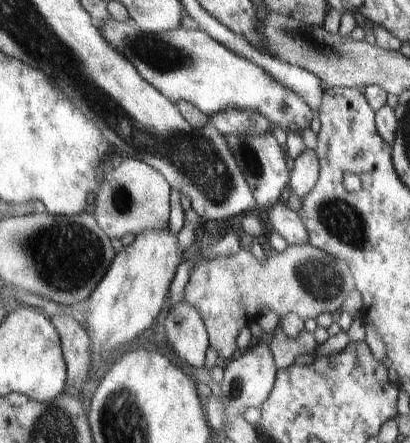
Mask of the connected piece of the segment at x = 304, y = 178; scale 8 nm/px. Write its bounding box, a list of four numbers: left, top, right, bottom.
[290,149,321,201]

